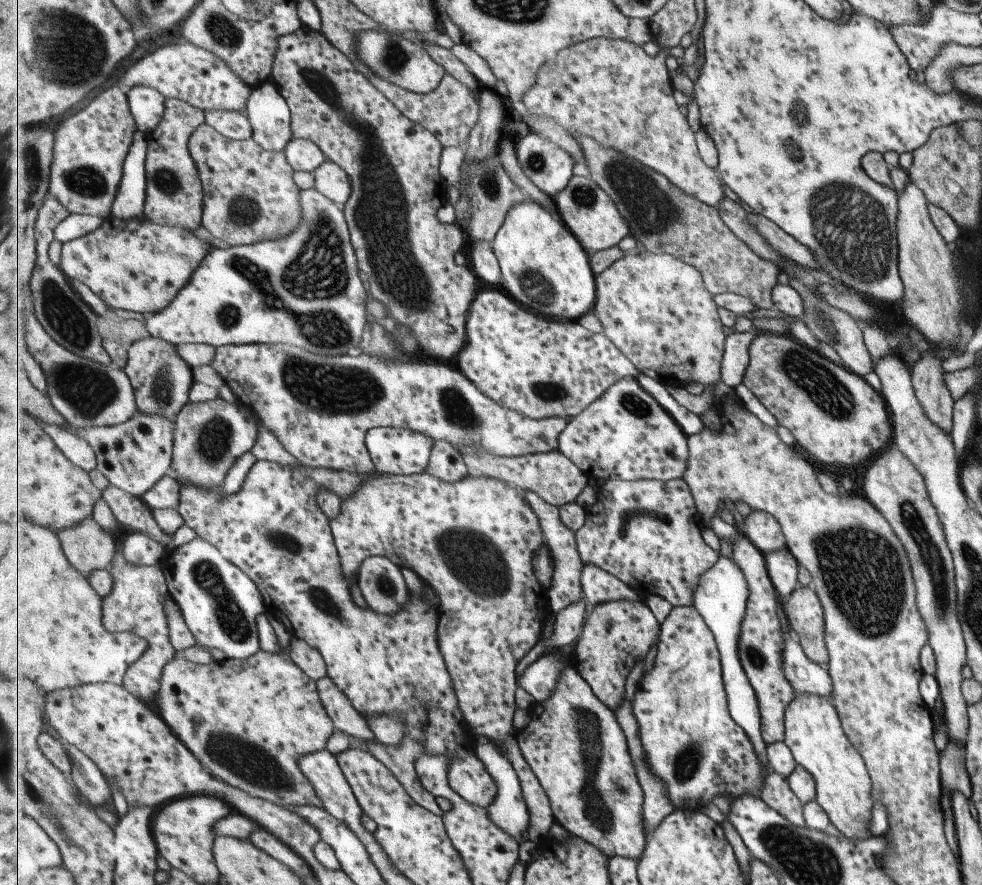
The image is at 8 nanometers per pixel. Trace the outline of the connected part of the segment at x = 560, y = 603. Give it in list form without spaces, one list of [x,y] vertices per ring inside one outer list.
[[[522,490],[528,504],[535,510],[537,516],[541,520],[541,527],[543,533],[543,539],[551,548],[553,552],[553,558],[555,558],[555,578],[553,580],[552,587],[546,592],[548,593],[549,607],[554,613],[563,612],[567,606],[575,604],[575,602],[581,602],[585,599],[585,592],[583,591],[582,574],[583,574],[583,562],[581,562],[581,556],[579,556],[579,550],[577,550],[577,540],[575,540],[576,532],[573,532],[563,520],[561,520],[561,514],[559,507],[548,504],[535,492],[531,490]]]

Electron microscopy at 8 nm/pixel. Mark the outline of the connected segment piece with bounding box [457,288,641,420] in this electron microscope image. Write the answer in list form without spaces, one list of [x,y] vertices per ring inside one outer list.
[[[501,288],[478,293],[467,320],[468,343],[457,356],[458,368],[497,404],[530,418],[575,418],[594,404],[613,384],[641,374],[630,358],[603,334],[593,334],[578,321],[551,319],[520,305]]]

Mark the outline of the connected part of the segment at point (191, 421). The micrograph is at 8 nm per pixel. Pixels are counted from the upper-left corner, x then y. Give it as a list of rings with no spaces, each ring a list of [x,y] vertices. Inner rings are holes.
[[[209,400],[208,402],[190,402],[183,408],[182,412],[175,418],[176,426],[174,431],[174,464],[171,470],[173,478],[183,484],[195,484],[203,488],[215,488],[222,490],[225,486],[227,472],[235,466],[239,456],[243,457],[247,452],[252,451],[257,443],[259,424],[255,420],[249,407],[243,406],[241,402],[227,402],[227,400]]]

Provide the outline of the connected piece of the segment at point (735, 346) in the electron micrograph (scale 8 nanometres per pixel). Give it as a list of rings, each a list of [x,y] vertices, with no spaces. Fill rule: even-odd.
[[[755,329],[751,332],[733,332],[726,339],[726,352],[723,356],[721,382],[725,382],[729,388],[738,388],[745,380],[747,368],[751,363],[749,348],[759,332]]]

